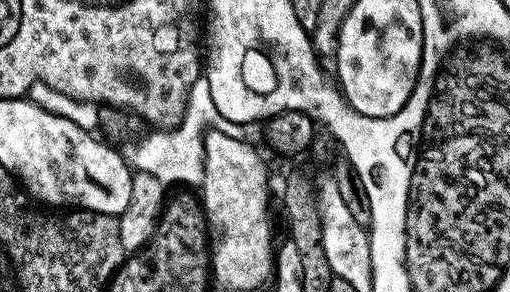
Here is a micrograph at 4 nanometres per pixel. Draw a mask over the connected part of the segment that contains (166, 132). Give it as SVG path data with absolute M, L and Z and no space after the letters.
M198 78L193 83L193 91L189 94L189 103L185 105L185 114L176 126L165 126L160 130L149 130L149 133L127 152L127 160L137 172L146 172L166 186L200 186L205 173L203 159L202 136L206 131L205 116L217 116L213 99L209 93L209 84Z

